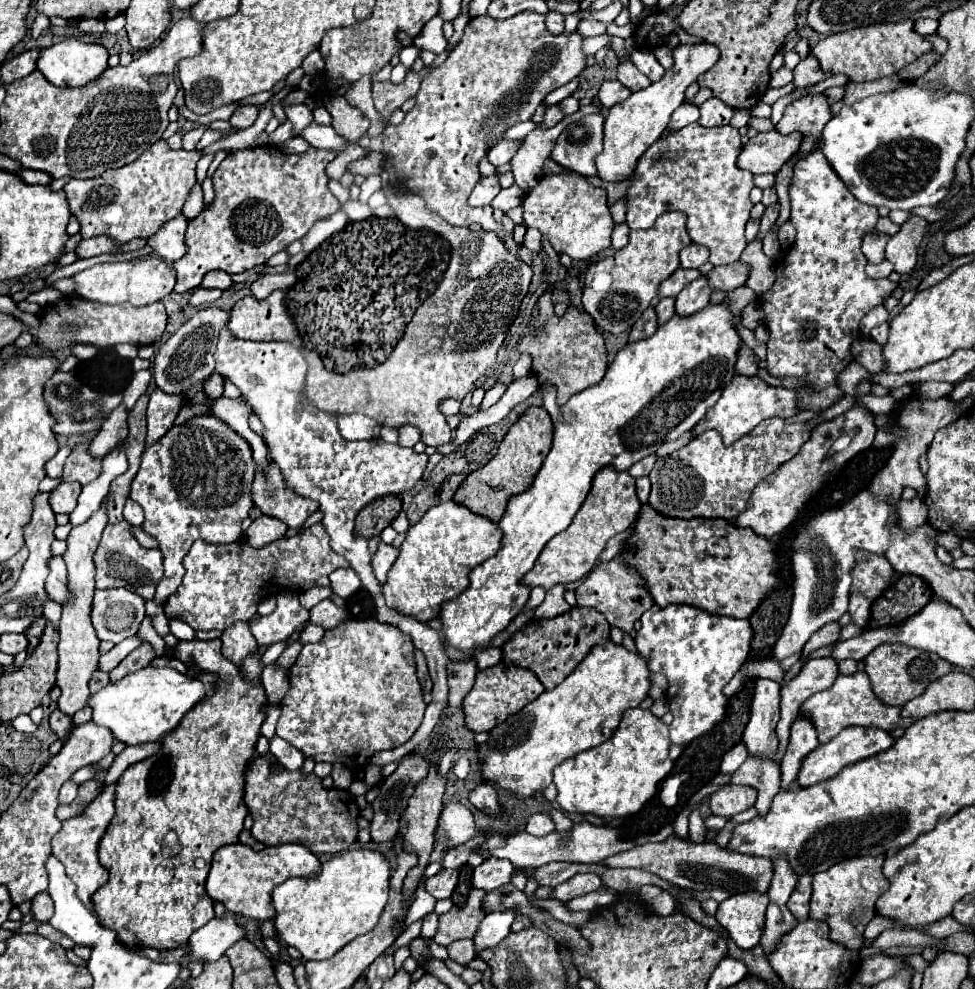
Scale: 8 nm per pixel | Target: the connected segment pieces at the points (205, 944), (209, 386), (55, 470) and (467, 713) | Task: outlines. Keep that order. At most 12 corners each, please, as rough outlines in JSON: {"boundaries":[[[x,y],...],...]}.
{"boundaries":[[[224,913],[192,933],[190,961],[212,963],[240,939],[236,915]],[[216,373],[208,377],[204,387],[206,399],[222,397],[222,377]],[[70,447],[62,449],[46,463],[46,475],[60,479]],[[516,665],[478,671],[462,703],[472,733],[490,731],[544,685]]]}

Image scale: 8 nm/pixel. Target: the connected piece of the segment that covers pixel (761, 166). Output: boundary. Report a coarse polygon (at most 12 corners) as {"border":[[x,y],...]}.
{"border":[[758,133],[736,165],[776,175],[800,149],[800,133]]}

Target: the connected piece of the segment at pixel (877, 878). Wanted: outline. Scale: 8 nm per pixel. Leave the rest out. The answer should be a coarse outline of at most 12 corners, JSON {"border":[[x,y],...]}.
{"border":[[884,855],[854,857],[812,879],[810,919],[862,949],[888,889]]}

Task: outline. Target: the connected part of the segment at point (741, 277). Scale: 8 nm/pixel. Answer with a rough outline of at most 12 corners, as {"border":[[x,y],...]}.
{"border":[[736,261],[714,267],[706,277],[712,289],[734,291],[746,285],[750,265]]}

